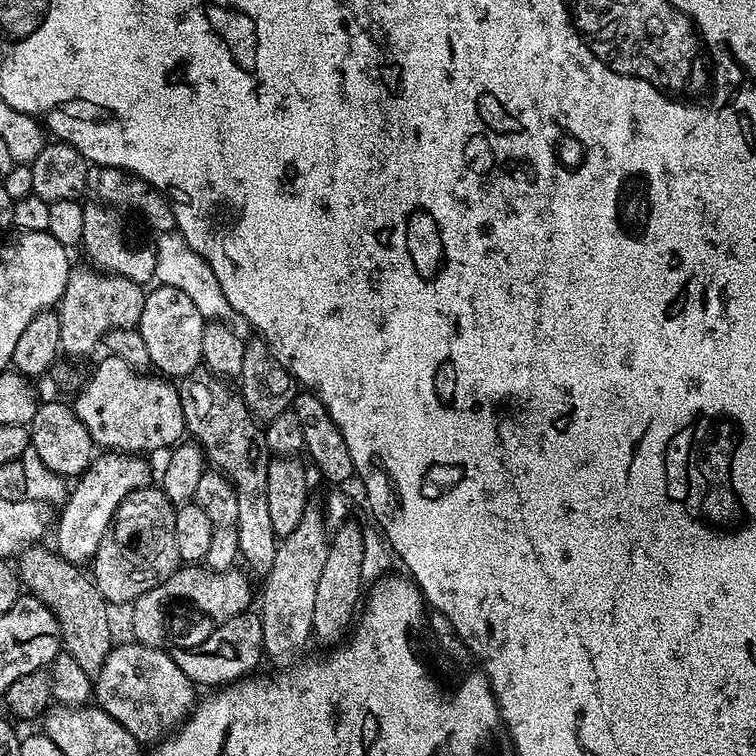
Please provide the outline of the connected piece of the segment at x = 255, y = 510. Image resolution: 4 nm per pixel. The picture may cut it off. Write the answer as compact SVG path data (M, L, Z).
M197 370L179 381L180 401L187 435L204 451L204 459L232 483L238 498L235 522L243 567L253 577L262 578L274 566L278 537L270 519L266 495L266 474L270 451L265 429L252 417L239 391L227 379Z

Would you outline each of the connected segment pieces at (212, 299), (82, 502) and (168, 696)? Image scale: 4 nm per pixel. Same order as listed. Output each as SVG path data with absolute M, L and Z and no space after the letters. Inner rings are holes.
M179 231L163 232L157 237L157 240L158 242L154 244L157 258L155 281L159 285L174 286L175 289L189 295L198 312L206 320L217 320L219 323L228 324L234 330L236 337L247 339L252 332L249 323L241 315L236 314L230 302L226 301L226 296L222 291L222 286L218 283L218 278L214 275L214 270L209 268L208 263L196 251L190 250Z
M108 450L100 455L93 459L89 468L75 481L76 489L67 493L59 509L60 521L56 520L54 524L55 551L62 559L77 565L91 561L96 555L98 542L104 540L104 535L112 527L112 520L122 501L134 490L149 487L153 483L152 472L143 455L121 454L115 450Z
M117 643L113 646L110 654L102 662L99 672L95 673L94 700L106 714L110 714L110 718L114 718L114 722L126 726L126 730L130 730L130 734L134 734L134 738L139 740L141 745L152 746L173 730L179 729L188 719L188 713L198 700L197 689L192 680L186 678L186 674L182 674L178 662L174 662L171 651L150 644L127 643Z

